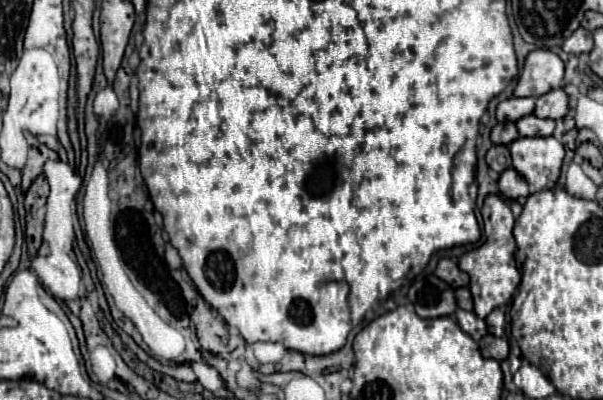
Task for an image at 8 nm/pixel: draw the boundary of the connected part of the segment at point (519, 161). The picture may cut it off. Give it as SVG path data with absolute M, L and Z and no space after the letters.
M521 137L509 145L513 167L537 191L557 183L565 149L555 137Z

